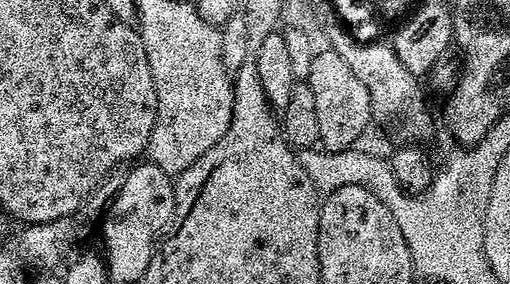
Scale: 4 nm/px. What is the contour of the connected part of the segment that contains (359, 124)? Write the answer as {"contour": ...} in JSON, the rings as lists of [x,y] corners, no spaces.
{"contour":[[[328,50],[318,51],[314,55],[307,83],[316,97],[316,113],[319,114],[319,134],[321,135],[320,147],[326,152],[347,152],[356,149],[360,145],[357,143],[364,138],[369,124],[374,123],[373,103],[371,94],[367,94],[367,86],[363,86],[363,82],[359,82],[359,78],[355,78],[351,66],[347,66],[347,62],[343,62],[343,58],[339,58],[339,54]]]}

